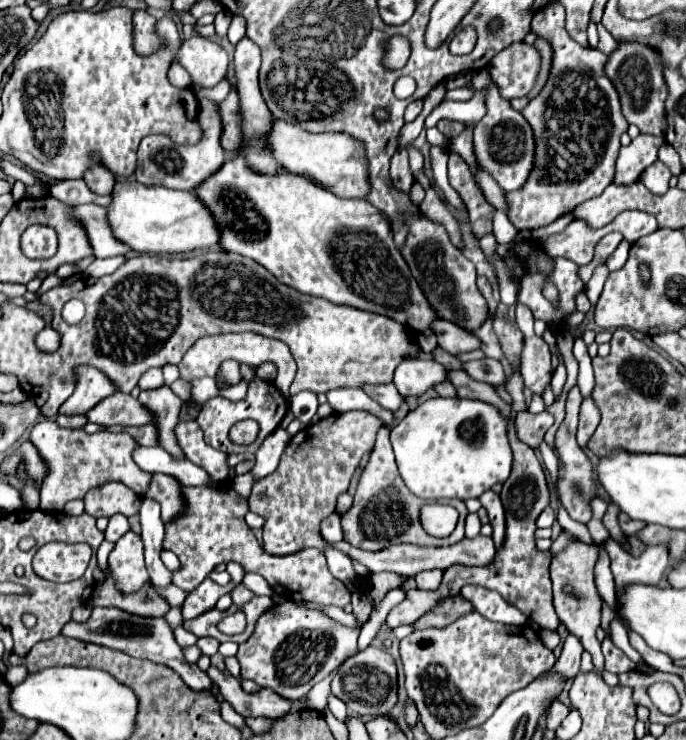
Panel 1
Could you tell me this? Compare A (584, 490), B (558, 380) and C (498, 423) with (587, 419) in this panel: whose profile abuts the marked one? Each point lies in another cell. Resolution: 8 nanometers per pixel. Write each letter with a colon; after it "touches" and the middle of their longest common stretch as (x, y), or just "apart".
A: touches (577, 425)
B: apart
C: apart

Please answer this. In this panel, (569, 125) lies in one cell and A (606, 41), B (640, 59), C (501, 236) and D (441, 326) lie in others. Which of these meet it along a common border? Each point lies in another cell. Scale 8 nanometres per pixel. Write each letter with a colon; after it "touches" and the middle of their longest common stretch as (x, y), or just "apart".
A: touches (601, 52)
B: touches (615, 90)
C: touches (511, 222)
D: apart

